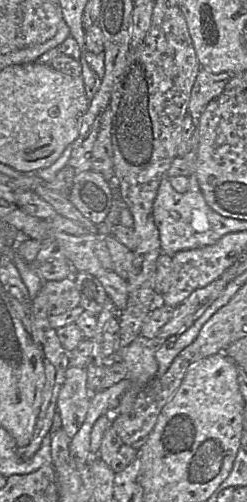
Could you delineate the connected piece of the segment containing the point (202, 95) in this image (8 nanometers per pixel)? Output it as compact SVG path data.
M201 68L191 90L188 113L197 119L207 104L224 91L231 77L228 72L214 74Z

